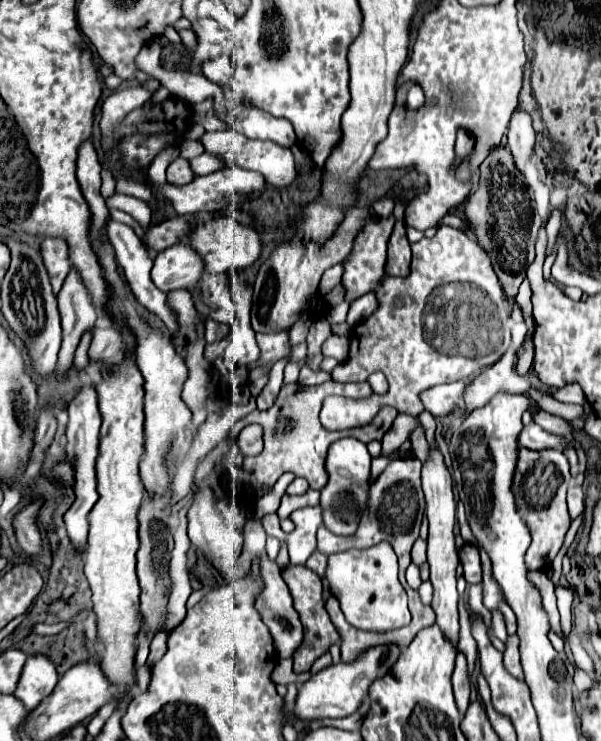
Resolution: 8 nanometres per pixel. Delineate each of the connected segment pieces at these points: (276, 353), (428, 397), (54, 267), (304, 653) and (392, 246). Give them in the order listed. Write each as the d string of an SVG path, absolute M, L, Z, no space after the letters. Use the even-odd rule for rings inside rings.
M257 334L257 344L261 348L261 362L257 362L257 366L261 364L273 364L283 356L289 356L289 334L273 334L273 336L263 336Z
M451 382L425 390L425 394L421 394L425 410L429 410L433 416L451 416L457 412L457 408L463 410L465 406L463 396L467 386L469 382Z
M45 238L41 242L41 256L43 256L43 262L49 270L53 290L57 294L61 290L61 284L63 284L69 268L71 268L69 244L65 244L63 238Z
M289 564L287 568L283 568L281 570L281 576L283 576L283 580L285 580L285 584L287 584L287 588L289 588L291 596L293 596L293 606L299 612L301 622L303 622L303 628L305 628L303 642L301 642L301 646L293 654L293 670L295 672L307 672L307 670L311 670L313 662L321 654L325 654L329 650L331 644L339 642L339 634L337 634L335 626L331 624L329 614L327 614L327 610L323 606L323 598L321 598L321 578L315 572L311 572L309 568L295 566L295 564Z
M397 220L393 234L389 238L389 258L387 258L387 274L391 276L405 276L409 274L411 262L411 248L405 234L405 222Z

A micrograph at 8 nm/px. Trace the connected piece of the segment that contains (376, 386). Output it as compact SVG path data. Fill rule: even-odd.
M381 372L371 374L371 376L367 378L367 382L371 384L373 392L377 392L377 394L387 394L387 378L385 378Z

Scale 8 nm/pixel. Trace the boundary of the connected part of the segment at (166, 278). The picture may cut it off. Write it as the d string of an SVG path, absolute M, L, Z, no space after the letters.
M187 244L171 246L155 258L151 278L155 286L163 292L177 288L193 288L205 272L205 262L201 254L189 250Z

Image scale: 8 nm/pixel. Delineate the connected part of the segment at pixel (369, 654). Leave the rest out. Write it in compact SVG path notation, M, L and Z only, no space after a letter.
M381 644L363 650L353 662L331 664L329 668L317 672L309 682L299 686L297 702L295 702L295 716L301 720L323 720L323 718L343 718L355 714L361 702L369 696L369 686L377 678L383 678L401 656L401 648L395 644Z

